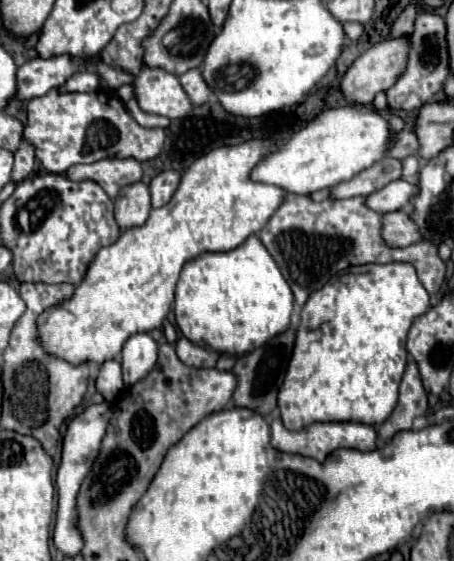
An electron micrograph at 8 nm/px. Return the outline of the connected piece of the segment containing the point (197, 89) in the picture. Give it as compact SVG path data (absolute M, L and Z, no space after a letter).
M195 67L195 69L187 71L187 73L183 73L183 75L179 77L179 81L181 81L183 89L187 91L187 95L193 99L193 103L203 105L203 103L209 99L211 89L207 87L207 83L205 83L205 79L203 79L199 67Z

